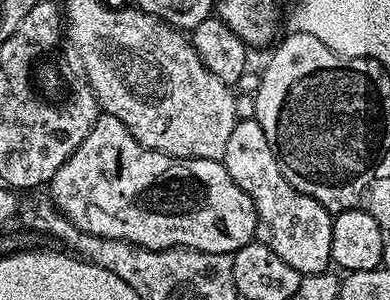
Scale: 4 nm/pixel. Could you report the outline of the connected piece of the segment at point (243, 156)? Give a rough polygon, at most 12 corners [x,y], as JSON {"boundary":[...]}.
{"boundary":[[255,119],[223,158],[257,237],[303,275],[330,268],[334,214],[283,175]]}

